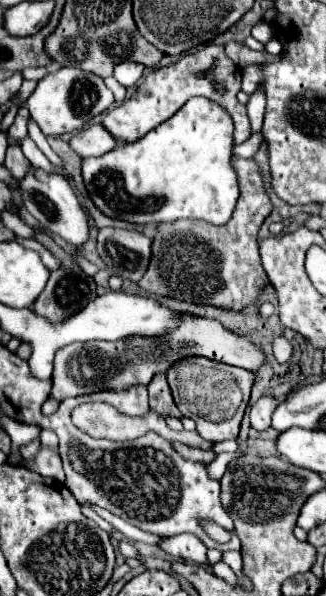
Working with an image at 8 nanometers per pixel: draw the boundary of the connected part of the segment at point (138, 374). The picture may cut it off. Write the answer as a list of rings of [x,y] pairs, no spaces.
[[[197,318],[181,324],[177,332],[161,336],[161,340],[119,340],[119,342],[75,342],[63,346],[55,354],[51,398],[65,400],[71,396],[93,394],[105,388],[123,388],[125,384],[149,384],[155,372],[167,372],[169,364],[185,356],[205,356],[223,364],[257,372],[265,364],[265,352],[249,338],[225,330],[217,320]]]

